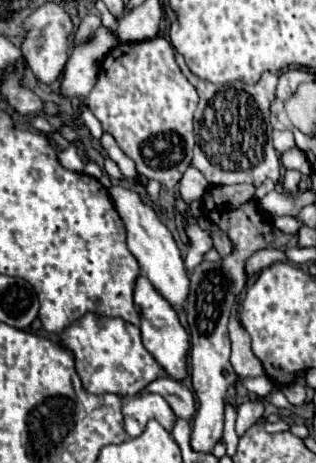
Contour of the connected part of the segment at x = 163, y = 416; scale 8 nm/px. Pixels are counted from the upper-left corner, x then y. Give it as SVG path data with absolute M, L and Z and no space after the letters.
M143 393L123 401L123 417L125 417L127 435L139 437L149 419L159 421L167 431L171 431L171 421L175 421L177 415L161 395Z

